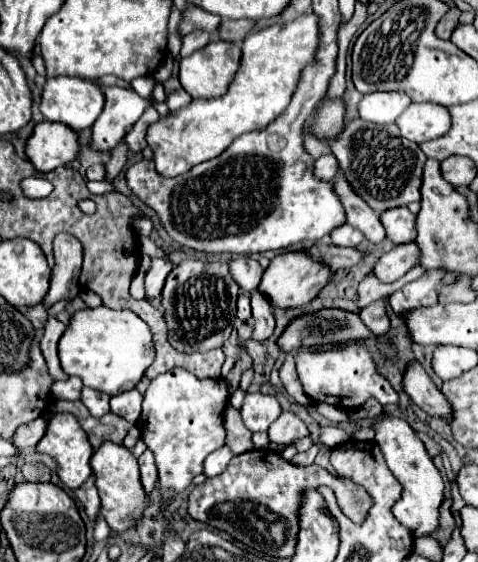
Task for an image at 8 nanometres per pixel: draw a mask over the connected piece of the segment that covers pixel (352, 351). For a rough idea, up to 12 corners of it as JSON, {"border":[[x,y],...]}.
{"border":[[363,345],[301,349],[297,377],[315,403],[345,411],[399,401]]}

